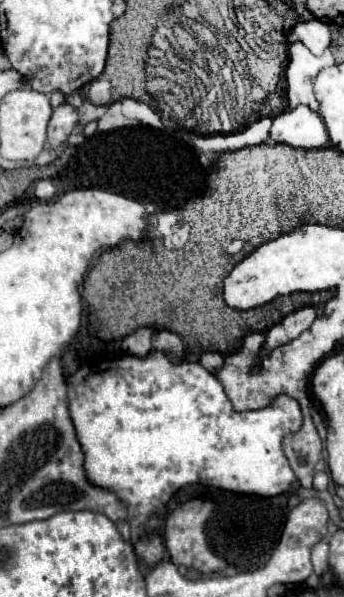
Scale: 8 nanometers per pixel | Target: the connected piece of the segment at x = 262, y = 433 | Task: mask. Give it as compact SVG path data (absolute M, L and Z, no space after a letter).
M152 352L148 354L144 360L140 358L134 358L134 356L123 356L120 360L102 360L95 363L83 363L79 368L71 375L68 375L65 379L68 379L68 404L70 404L70 416L72 416L72 422L74 422L74 428L76 436L78 436L78 442L84 450L84 472L88 474L88 482L92 482L92 486L100 486L104 490L112 490L120 502L126 504L128 508L128 524L130 524L130 540L132 540L132 546L138 554L138 558L148 566L148 570L156 568L160 562L162 562L162 556L164 556L164 544L162 544L162 536L160 532L148 532L146 530L146 522L162 508L166 506L166 502L172 498L174 492L178 492L180 488L188 486L188 484L194 484L194 482L200 482L200 484L206 484L206 486L216 486L216 488L222 488L222 490L228 490L228 492L236 492L236 494L256 494L256 496L264 496L264 498L272 498L272 496L278 496L278 494L284 494L292 488L296 476L286 460L286 456L282 454L282 438L290 432L298 432L298 428L302 426L302 414L300 414L300 406L294 398L290 396L278 396L274 398L266 408L260 408L260 410L246 410L246 412L234 412L232 410L232 404L230 400L226 398L224 394L224 388L222 384L216 380L216 376L212 372L208 372L206 368L202 368L198 362L180 362L180 364L170 364L168 358L160 352Z

